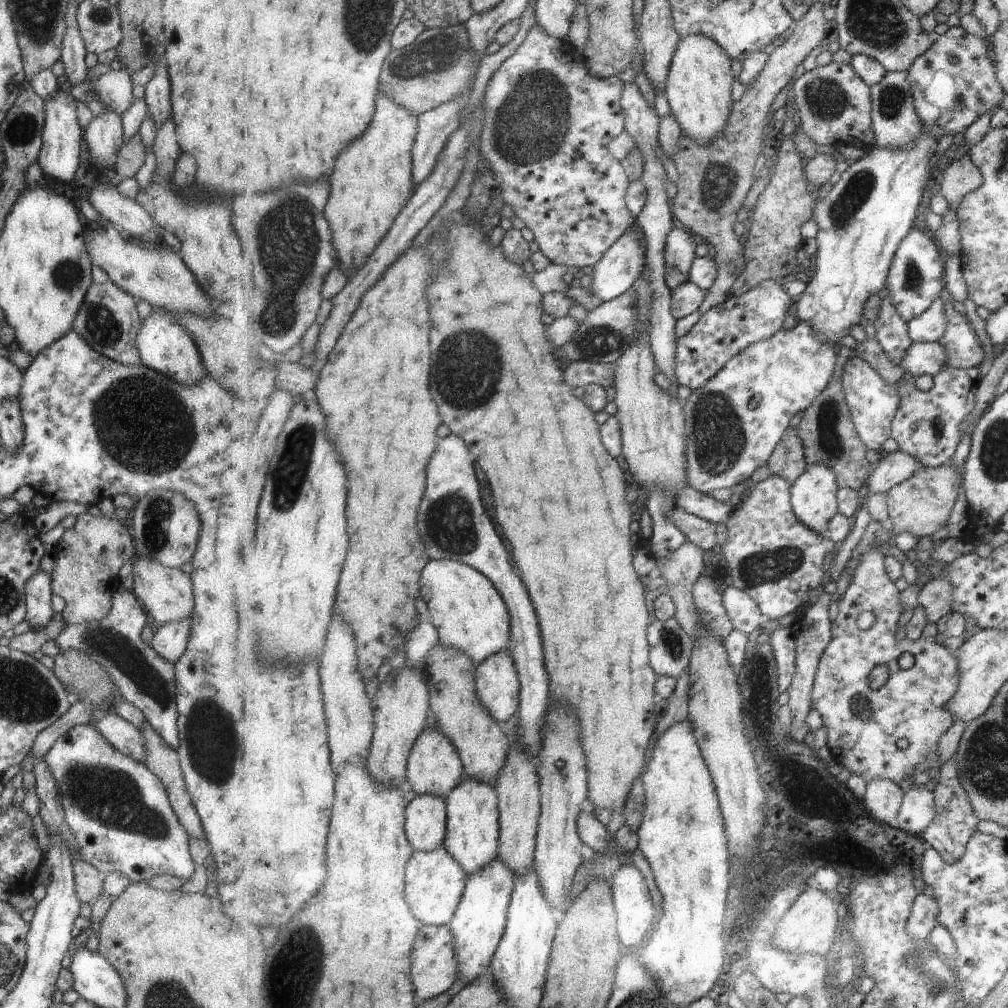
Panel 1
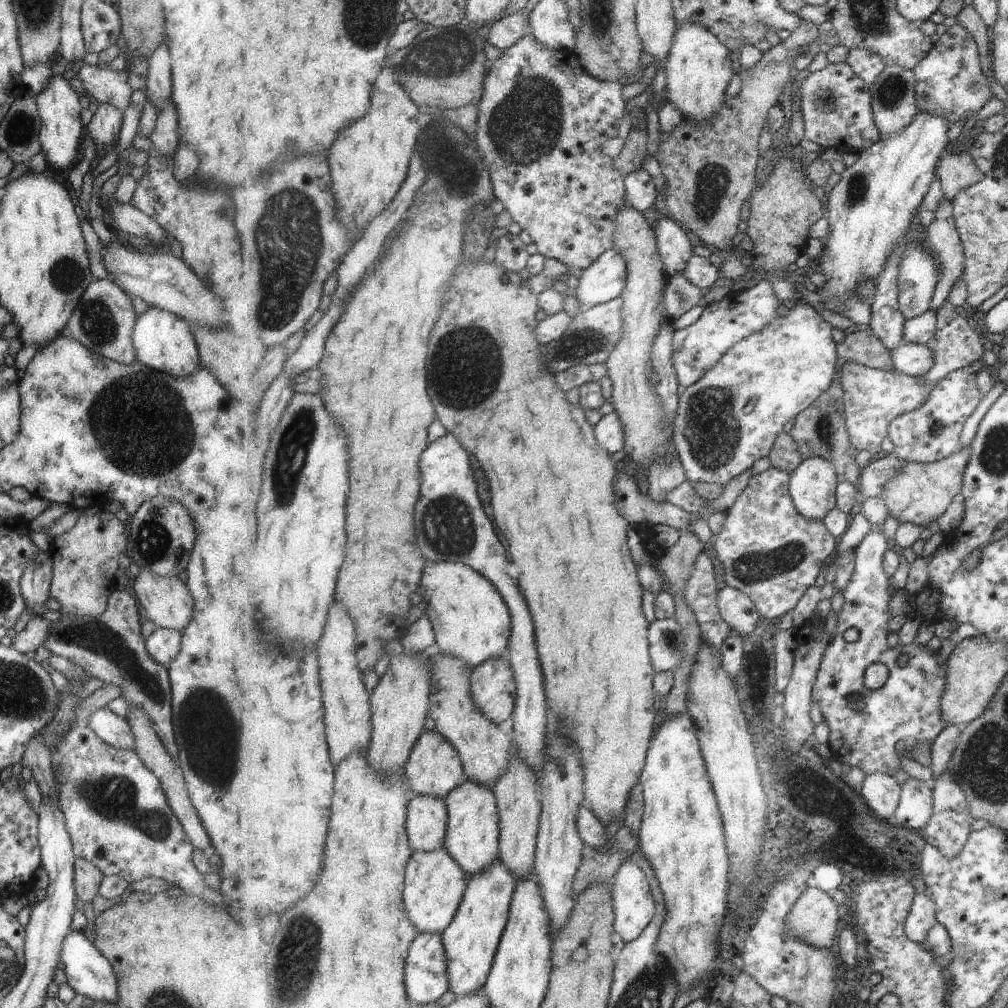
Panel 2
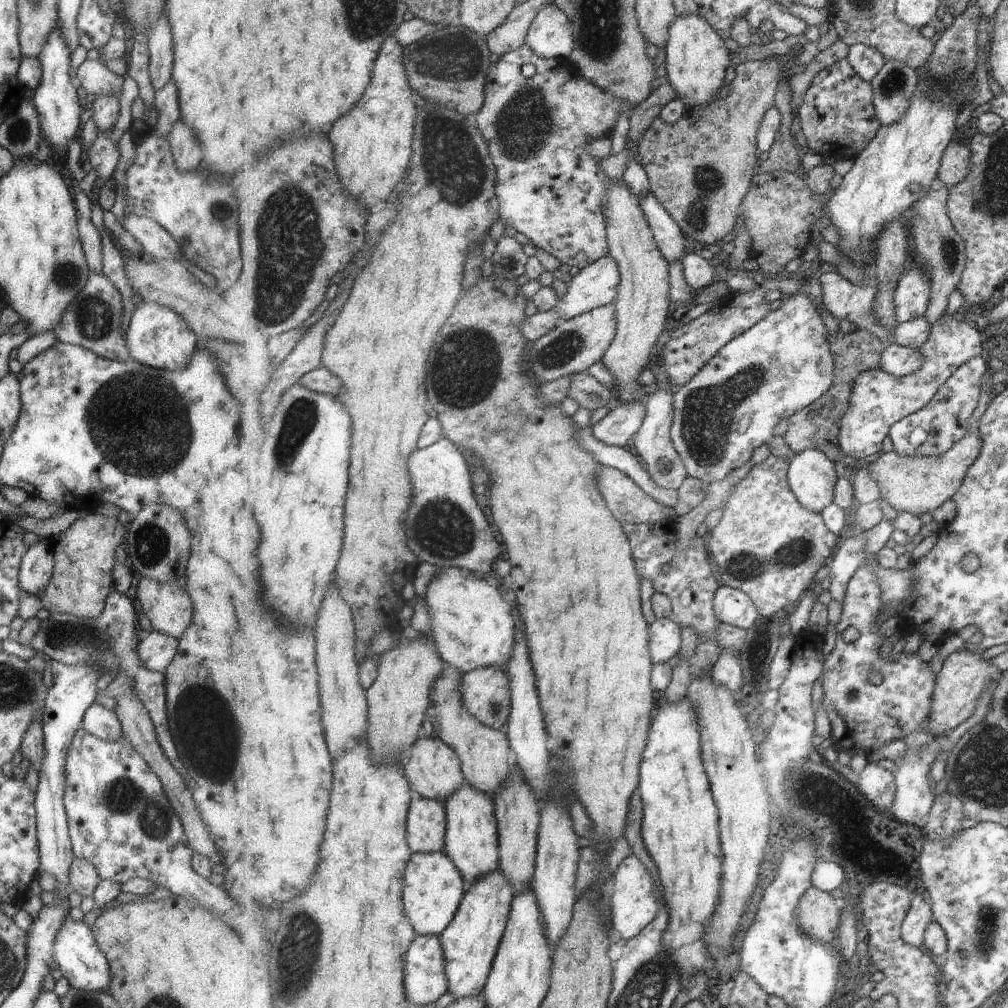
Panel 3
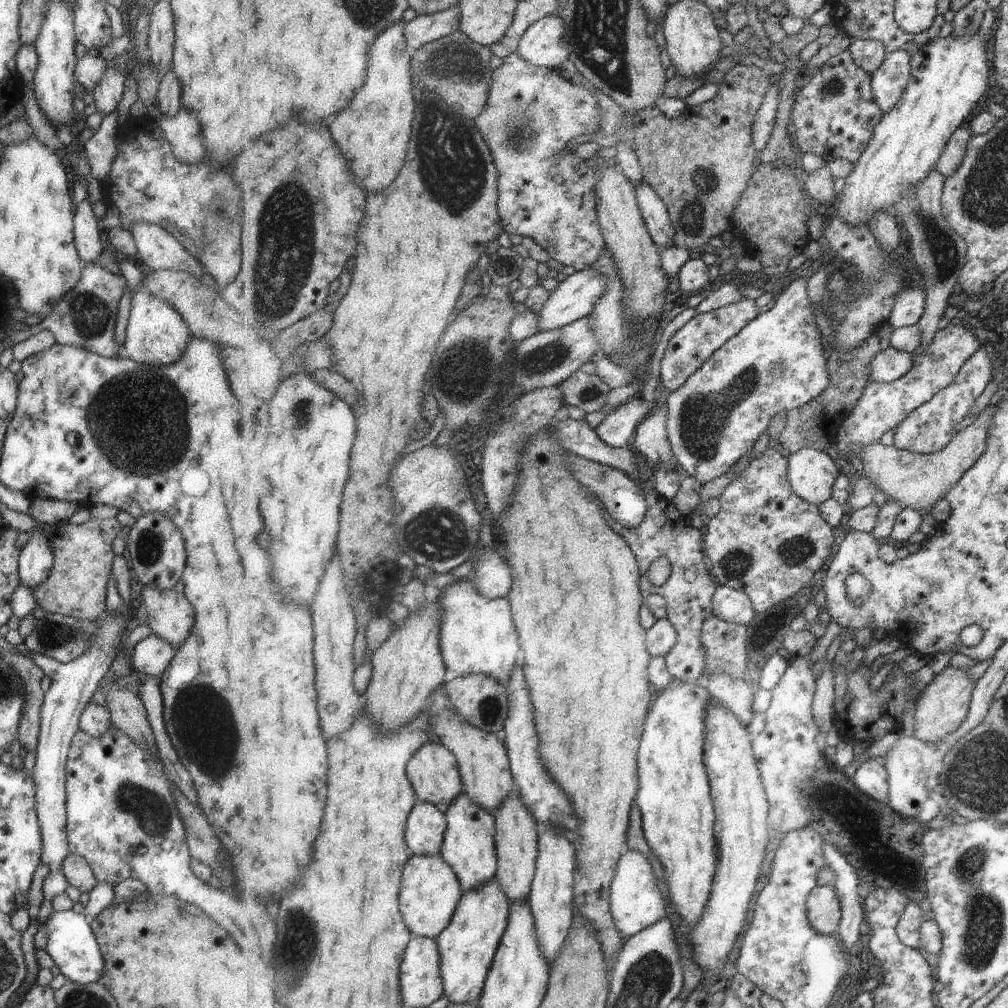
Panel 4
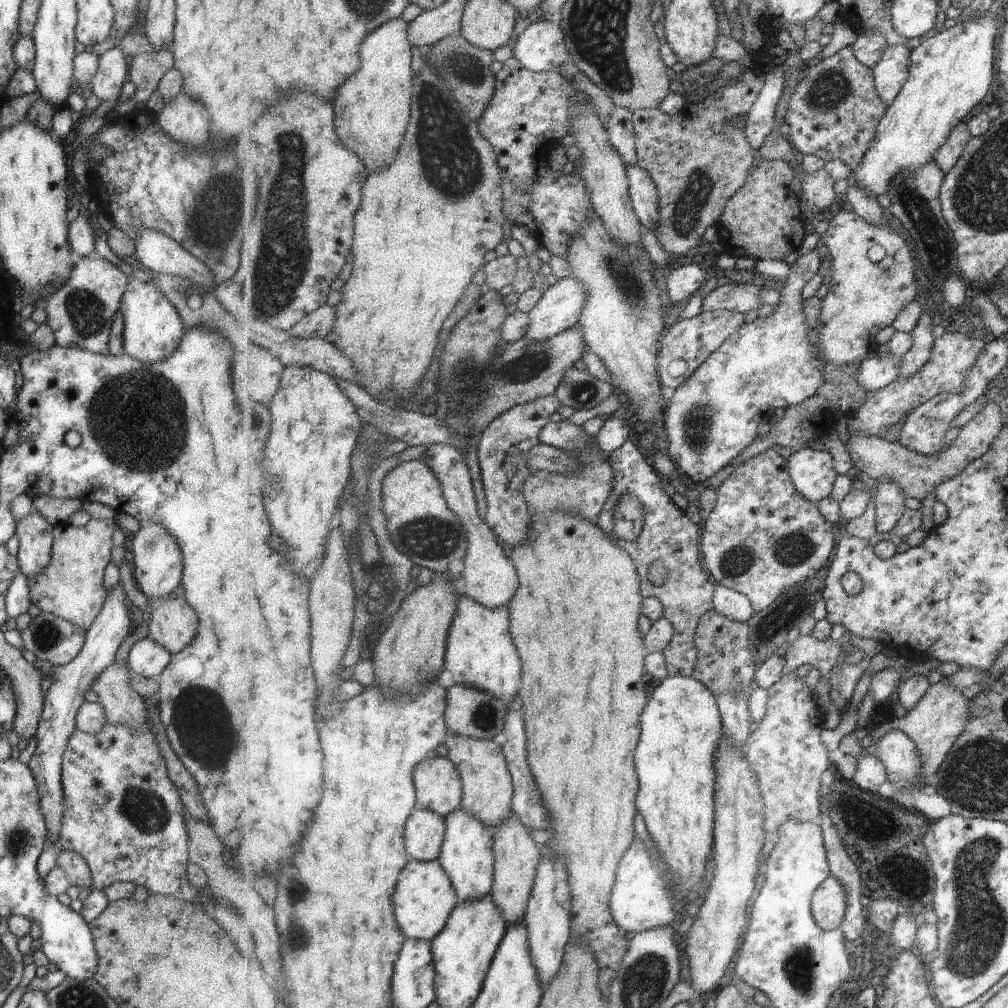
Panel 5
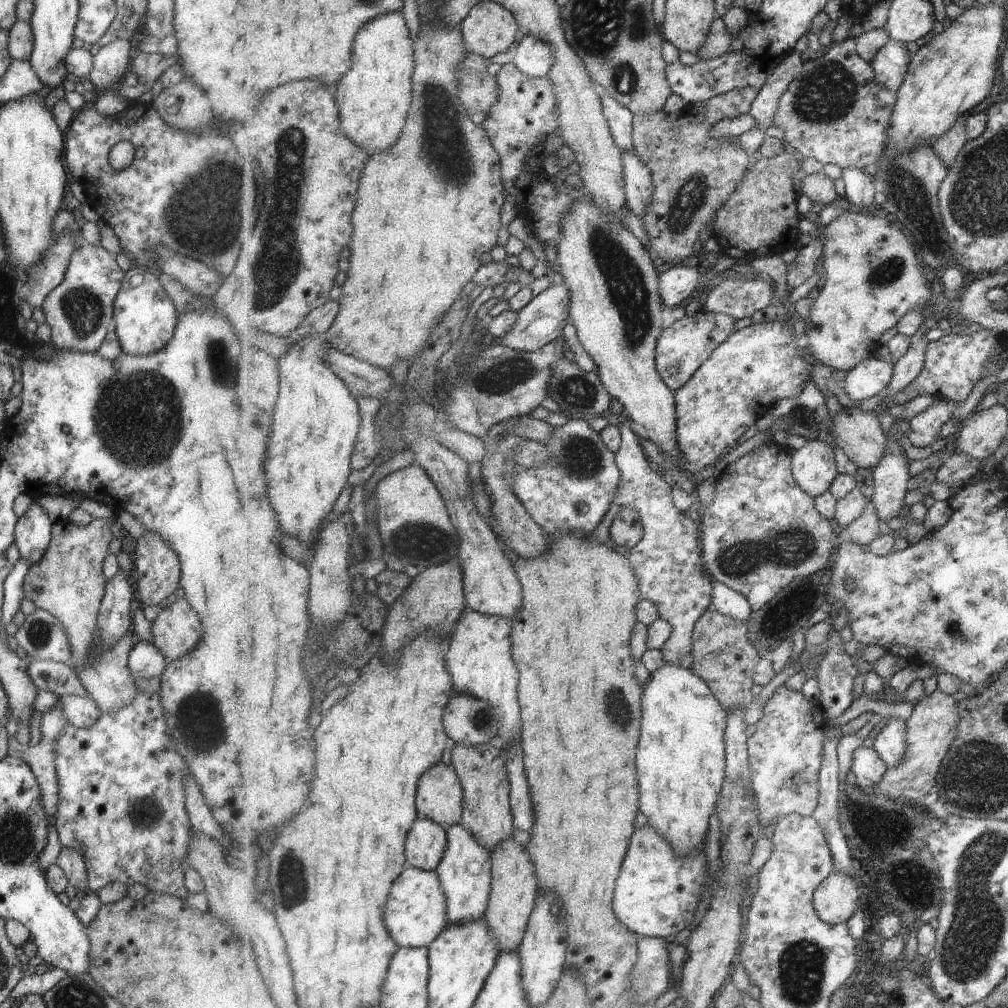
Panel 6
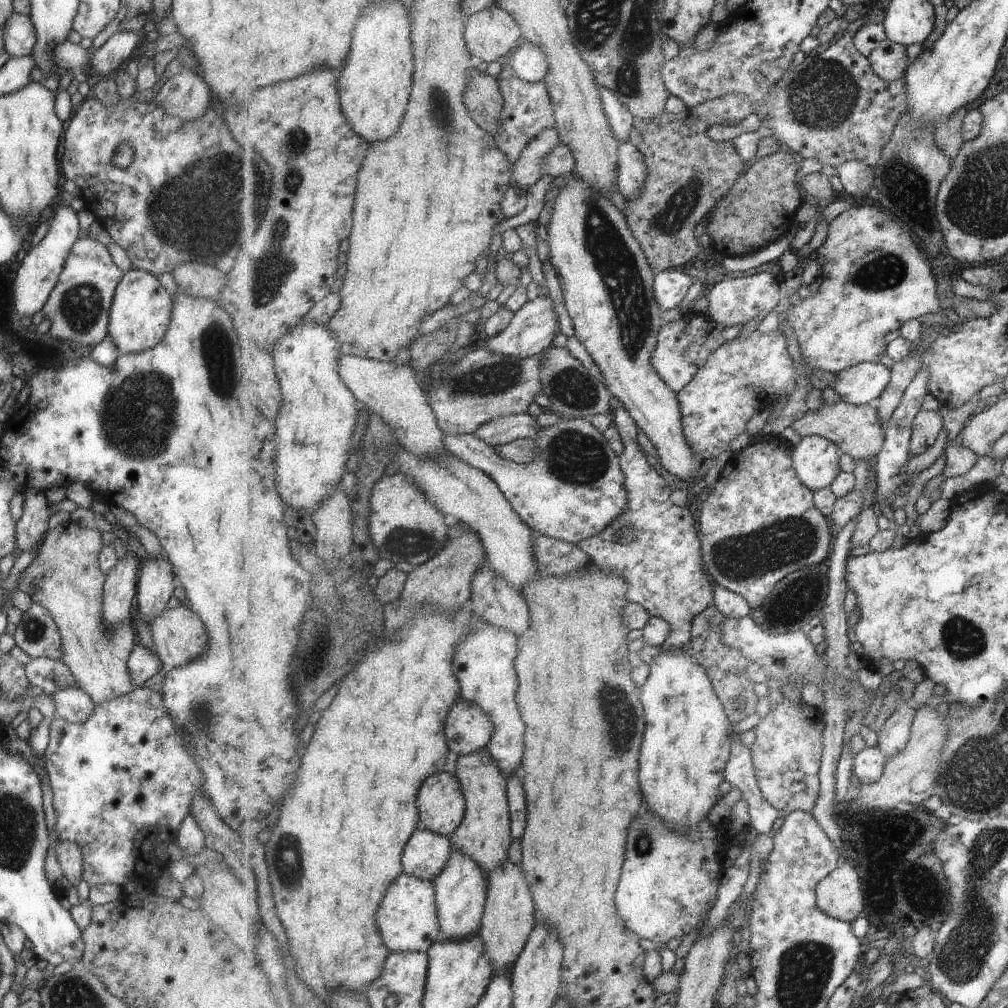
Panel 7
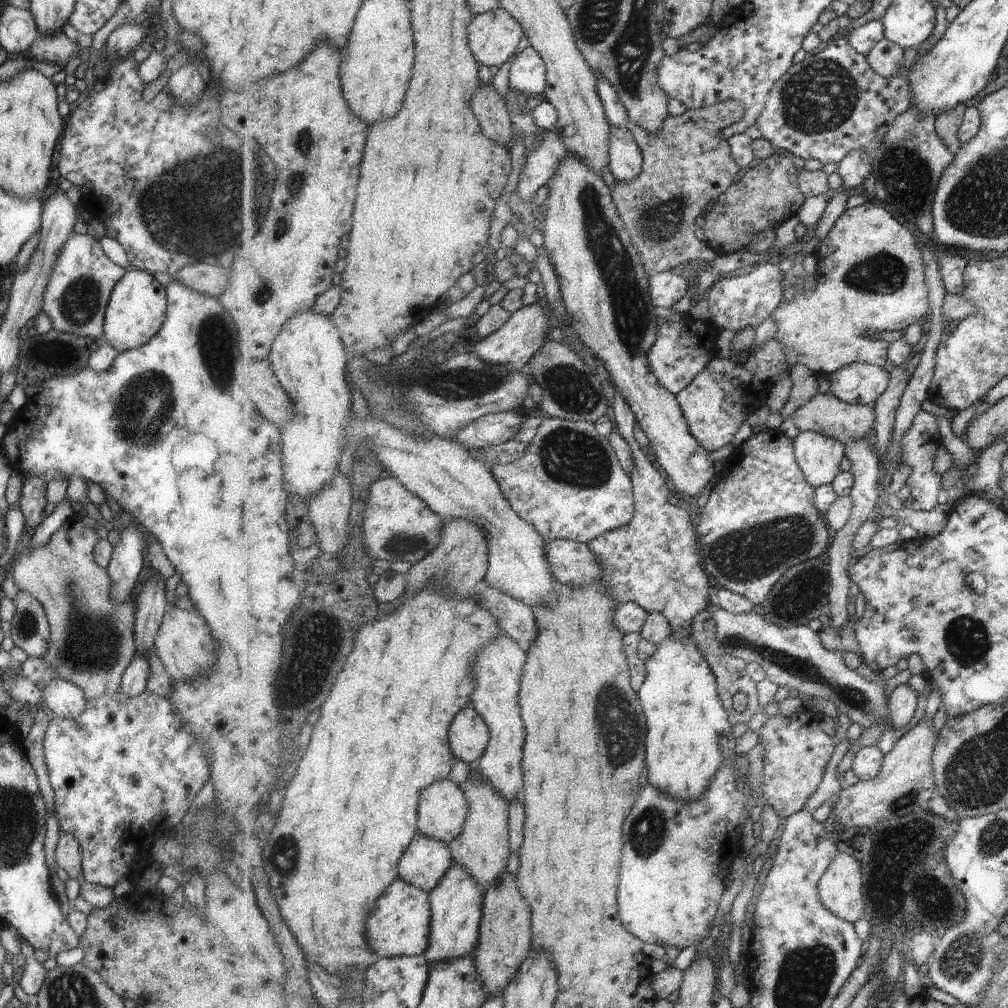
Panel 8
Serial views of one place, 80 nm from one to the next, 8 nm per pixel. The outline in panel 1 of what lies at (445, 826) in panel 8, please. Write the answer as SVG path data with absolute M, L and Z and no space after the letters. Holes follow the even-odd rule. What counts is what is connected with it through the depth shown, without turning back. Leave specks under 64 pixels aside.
M426 727L417 739L416 746L408 760L408 782L413 788L413 795L432 794L447 799L450 792L459 786L467 778L464 761L453 741L438 727Z

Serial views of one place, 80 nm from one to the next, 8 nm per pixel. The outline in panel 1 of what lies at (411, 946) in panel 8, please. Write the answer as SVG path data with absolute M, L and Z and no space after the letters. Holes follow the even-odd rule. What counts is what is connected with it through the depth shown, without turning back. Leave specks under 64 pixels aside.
M445 844L432 851L414 849L406 870L406 900L409 910L423 926L449 926L464 895L467 871L465 865L449 852Z

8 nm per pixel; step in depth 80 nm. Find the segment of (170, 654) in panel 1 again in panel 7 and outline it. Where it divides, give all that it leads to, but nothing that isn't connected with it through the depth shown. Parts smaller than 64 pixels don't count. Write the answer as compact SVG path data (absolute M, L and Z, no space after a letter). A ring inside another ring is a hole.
M135 643L126 662L132 687L141 687L143 682L158 672L161 666L162 662L153 651Z

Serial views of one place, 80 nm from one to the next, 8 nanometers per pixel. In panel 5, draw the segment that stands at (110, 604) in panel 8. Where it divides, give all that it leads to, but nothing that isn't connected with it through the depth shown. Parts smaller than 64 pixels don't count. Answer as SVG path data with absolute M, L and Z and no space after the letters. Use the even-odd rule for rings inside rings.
M89 519L83 526L73 527L69 522L60 522L52 525L52 545L50 546L50 559L35 576L27 577L26 583L29 591L30 602L41 611L45 611L63 620L74 624L85 632L93 619L100 611L107 592L102 583L104 568L111 562L111 533L117 524L115 519ZM111 663L98 674L90 690L97 695L107 723L125 725L133 731L142 726L147 712L143 698L129 685L127 671L120 663Z

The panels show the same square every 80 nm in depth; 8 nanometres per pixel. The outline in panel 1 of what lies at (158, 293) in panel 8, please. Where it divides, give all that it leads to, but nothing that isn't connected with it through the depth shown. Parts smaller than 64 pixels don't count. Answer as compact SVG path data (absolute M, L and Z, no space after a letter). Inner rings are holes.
M155 308L141 322L139 332L135 337L141 364L182 385L195 384L206 374L193 339L180 324L175 322L173 313Z

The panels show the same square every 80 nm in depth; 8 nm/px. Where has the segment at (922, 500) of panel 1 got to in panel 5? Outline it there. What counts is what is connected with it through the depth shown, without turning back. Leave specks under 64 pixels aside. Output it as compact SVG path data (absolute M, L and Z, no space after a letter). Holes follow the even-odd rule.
M999 402L989 403L969 422L961 427L958 437L952 445L939 455L924 455L907 448L898 442L887 442L877 435L869 433L855 433L849 436L848 452L851 462L859 469L862 477L870 477L877 481L894 481L900 486L907 497L925 500L931 494L936 496L937 487L956 477L965 470L971 462L985 456L992 448L992 444L1000 438L1000 434L1007 426L1005 416L1001 412Z

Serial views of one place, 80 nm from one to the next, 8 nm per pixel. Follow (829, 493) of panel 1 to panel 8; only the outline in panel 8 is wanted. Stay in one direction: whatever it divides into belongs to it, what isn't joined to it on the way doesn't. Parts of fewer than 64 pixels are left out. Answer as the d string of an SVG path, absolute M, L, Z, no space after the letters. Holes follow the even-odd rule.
M805 431L794 439L794 444L797 464L800 464L805 478L815 488L832 484L837 476L842 473L841 460L846 456L846 448L842 442L815 431Z

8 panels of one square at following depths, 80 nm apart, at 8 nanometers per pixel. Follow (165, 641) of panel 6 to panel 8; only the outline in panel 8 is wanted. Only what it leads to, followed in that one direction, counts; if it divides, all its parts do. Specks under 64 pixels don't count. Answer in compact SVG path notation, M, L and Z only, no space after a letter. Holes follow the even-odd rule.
M169 607L158 624L152 644L168 676L175 681L190 681L213 664L213 638L209 636L209 628L205 620L193 607Z

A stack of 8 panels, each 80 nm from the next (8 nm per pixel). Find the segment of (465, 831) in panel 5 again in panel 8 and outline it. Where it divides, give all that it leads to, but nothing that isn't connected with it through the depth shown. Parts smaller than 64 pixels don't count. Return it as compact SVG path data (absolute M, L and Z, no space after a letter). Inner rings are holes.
M453 861L450 871L430 893L432 902L432 924L429 934L429 948L424 954L432 964L458 959L475 954L480 942L480 926L484 916L484 890L457 861Z

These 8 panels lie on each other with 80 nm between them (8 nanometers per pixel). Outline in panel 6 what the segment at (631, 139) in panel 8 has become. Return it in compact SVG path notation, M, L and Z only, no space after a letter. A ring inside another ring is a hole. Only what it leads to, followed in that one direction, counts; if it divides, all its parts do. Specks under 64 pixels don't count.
M635 150L623 151L623 156L627 204L635 216L643 219L653 200L654 184L651 171Z

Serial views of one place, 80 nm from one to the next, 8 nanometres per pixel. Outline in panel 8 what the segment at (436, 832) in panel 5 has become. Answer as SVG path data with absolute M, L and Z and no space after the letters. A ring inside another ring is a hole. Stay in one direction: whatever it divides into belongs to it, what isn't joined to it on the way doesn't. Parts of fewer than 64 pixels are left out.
M418 834L400 860L399 878L430 893L450 871L453 864L449 845Z

